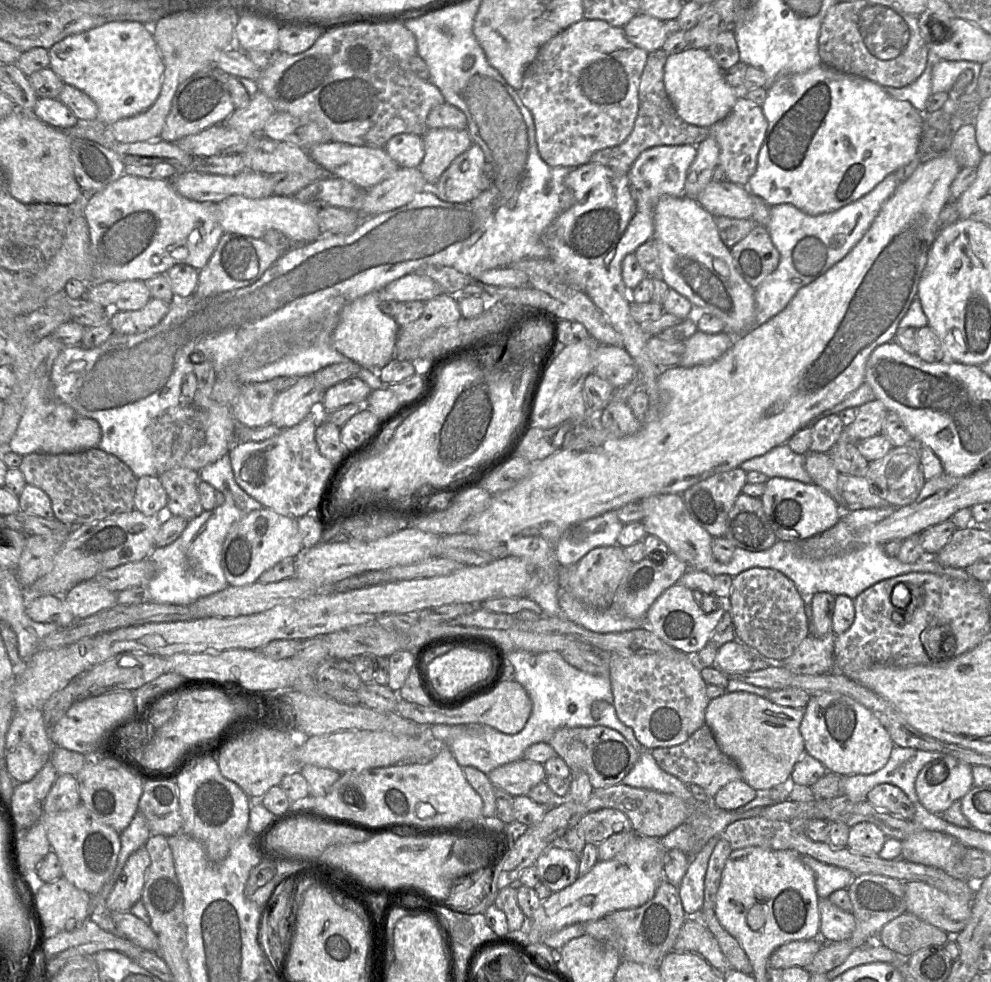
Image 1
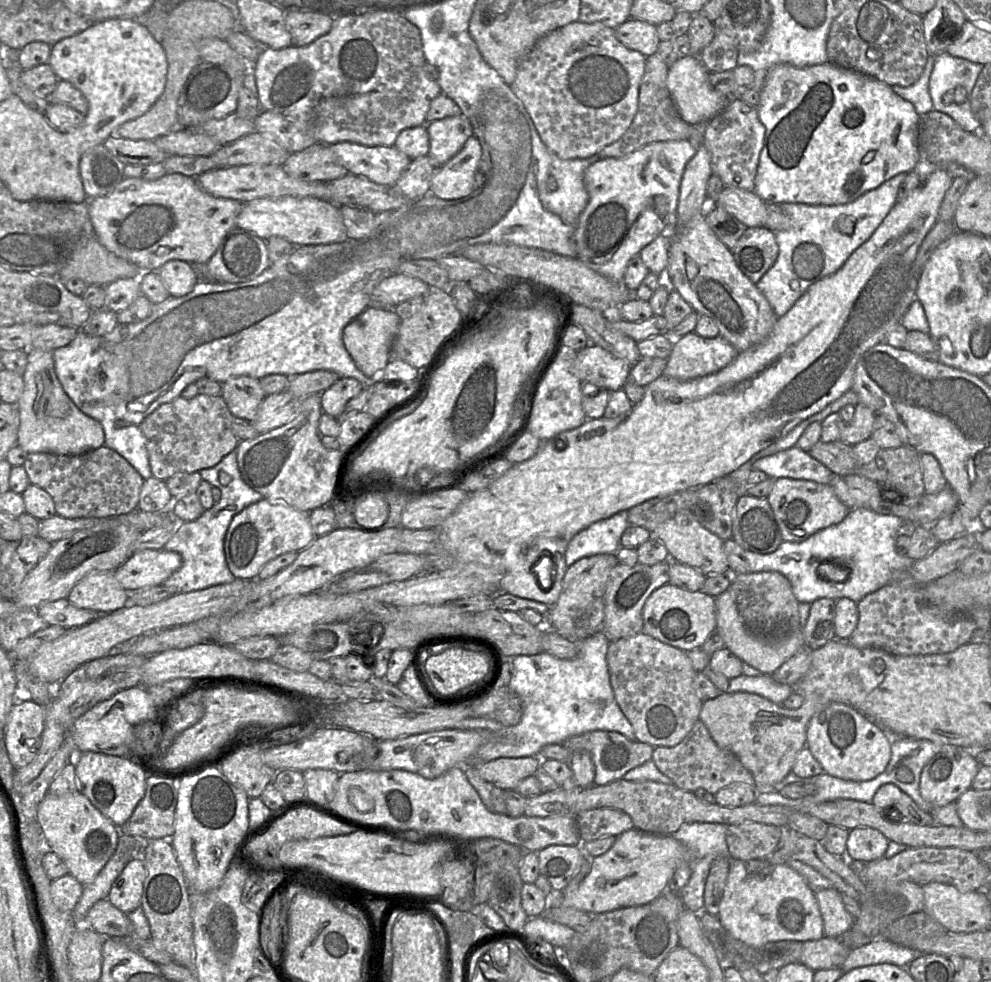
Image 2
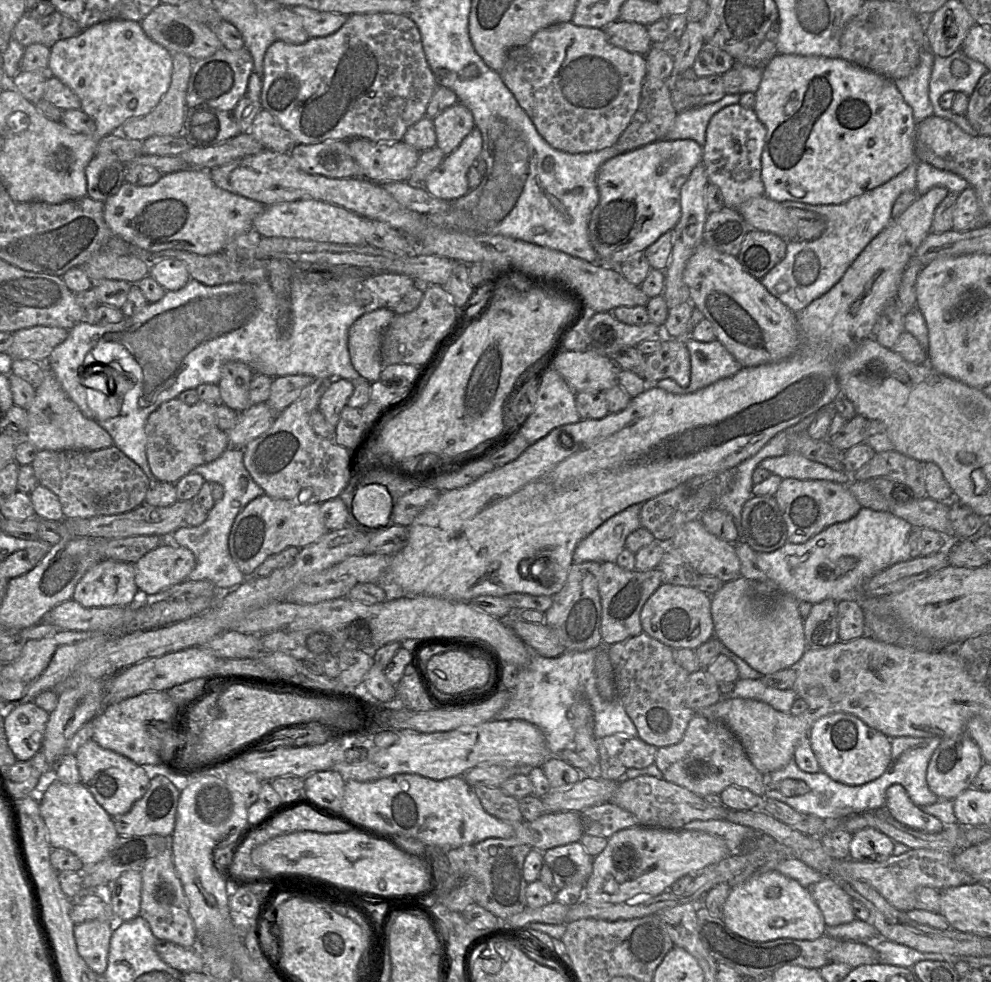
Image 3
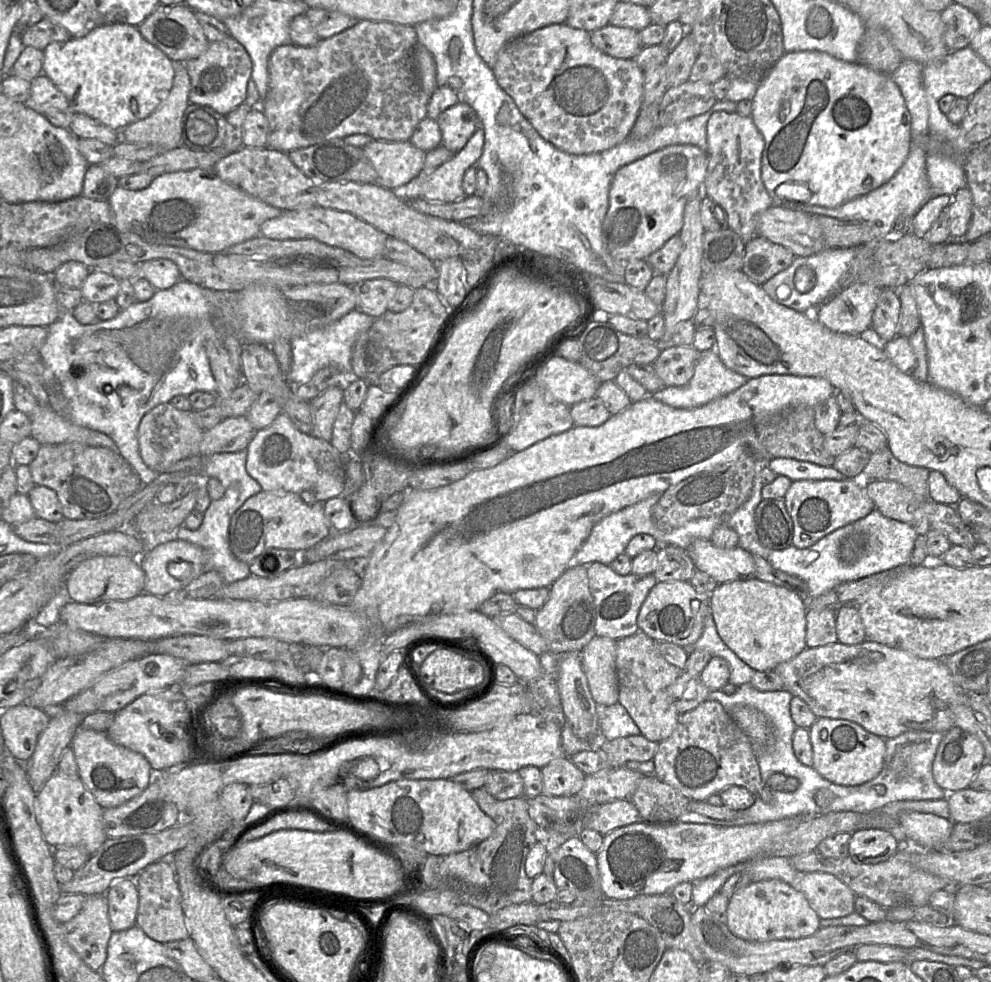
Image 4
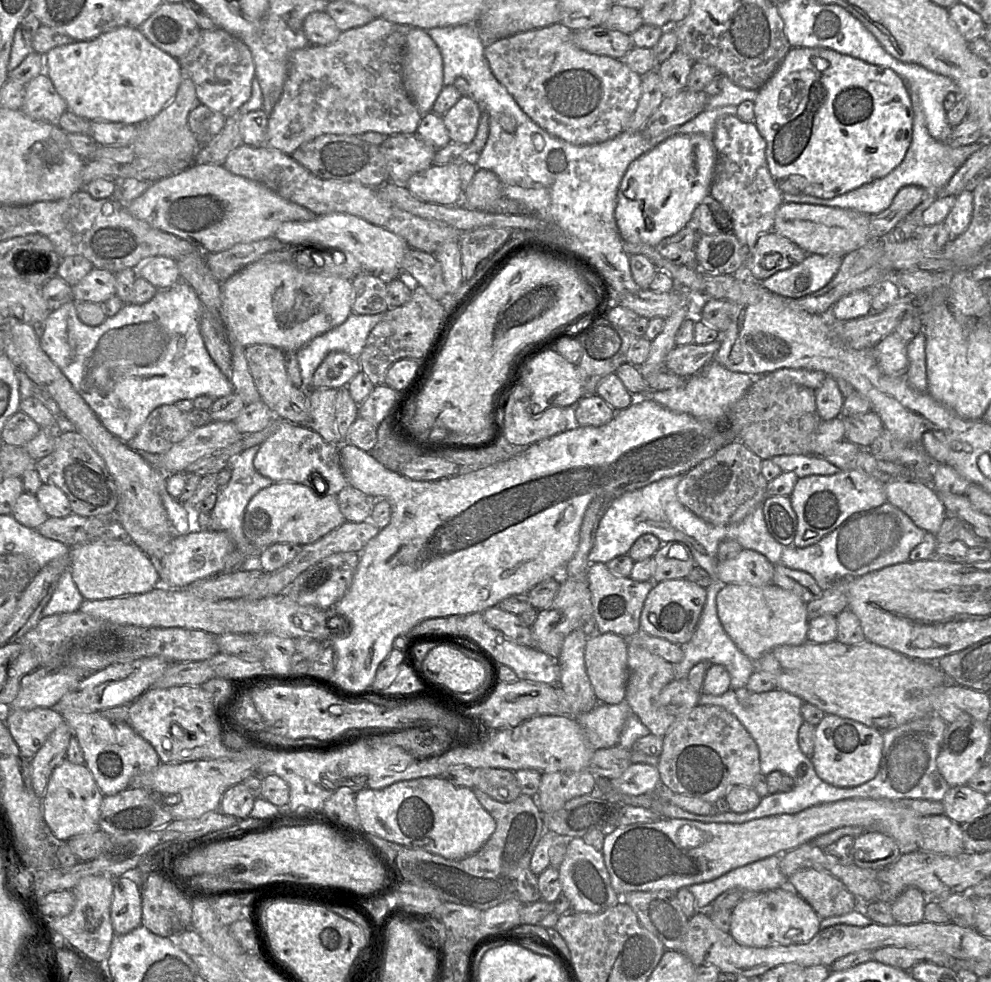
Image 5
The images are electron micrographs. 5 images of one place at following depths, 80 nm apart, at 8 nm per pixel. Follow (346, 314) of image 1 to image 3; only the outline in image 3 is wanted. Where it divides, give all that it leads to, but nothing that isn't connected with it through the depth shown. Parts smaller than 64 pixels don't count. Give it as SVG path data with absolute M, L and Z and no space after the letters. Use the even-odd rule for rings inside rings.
M391 309L367 311L350 327L348 351L351 363L367 382L379 381L384 365L380 359L382 335L393 320Z

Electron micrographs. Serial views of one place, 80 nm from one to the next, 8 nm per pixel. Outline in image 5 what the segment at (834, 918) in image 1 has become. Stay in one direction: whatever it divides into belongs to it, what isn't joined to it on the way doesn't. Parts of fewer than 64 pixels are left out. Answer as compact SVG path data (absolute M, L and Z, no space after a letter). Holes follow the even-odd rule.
M813 868L792 874L788 887L809 903L821 919L845 915L859 908L857 898L838 878Z

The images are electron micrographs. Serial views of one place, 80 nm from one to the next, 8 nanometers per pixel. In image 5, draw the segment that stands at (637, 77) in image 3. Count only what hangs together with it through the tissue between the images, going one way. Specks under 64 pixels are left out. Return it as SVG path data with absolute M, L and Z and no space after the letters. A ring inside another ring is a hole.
M558 22L496 40L484 47L484 55L496 79L522 110L549 134L574 145L604 142L624 131L641 96L642 76L619 59L582 50L573 42L572 34L571 29Z

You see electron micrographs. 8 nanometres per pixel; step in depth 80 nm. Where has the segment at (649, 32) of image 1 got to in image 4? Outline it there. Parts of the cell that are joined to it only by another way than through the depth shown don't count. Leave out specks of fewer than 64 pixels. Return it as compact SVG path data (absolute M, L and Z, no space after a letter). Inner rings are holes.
M608 24L590 32L592 44L614 58L633 59L643 48L639 31Z

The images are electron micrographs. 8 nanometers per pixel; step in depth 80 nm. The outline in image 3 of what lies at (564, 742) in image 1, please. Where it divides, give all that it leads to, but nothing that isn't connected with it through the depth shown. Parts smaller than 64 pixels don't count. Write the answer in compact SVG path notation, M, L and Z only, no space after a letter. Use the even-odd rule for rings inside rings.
M613 734L596 738L599 754L597 776L620 781L631 768L645 768L655 761L657 747L641 740L638 736Z

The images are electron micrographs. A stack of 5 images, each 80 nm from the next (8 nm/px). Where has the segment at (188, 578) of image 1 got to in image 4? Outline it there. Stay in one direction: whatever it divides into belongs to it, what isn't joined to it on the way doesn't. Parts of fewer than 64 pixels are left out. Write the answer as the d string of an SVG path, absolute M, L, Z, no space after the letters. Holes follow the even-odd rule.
M246 449L237 452L215 453L210 456L192 456L174 463L164 472L172 473L197 468L199 469L198 472L192 475L216 478L223 485L225 489L223 496L218 500L213 500L204 511L201 526L196 530L189 530L181 525L175 532L175 538L203 548L206 552L205 571L215 570L219 572L224 584L233 583L250 575L250 564L237 560L229 547L229 527L232 516L248 498L262 491L260 484L247 473L246 459Z

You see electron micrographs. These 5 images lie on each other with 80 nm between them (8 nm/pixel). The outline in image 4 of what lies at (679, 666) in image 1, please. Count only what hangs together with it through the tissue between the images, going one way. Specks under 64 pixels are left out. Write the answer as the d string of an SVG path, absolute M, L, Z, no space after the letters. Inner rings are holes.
M642 631L616 641L616 672L619 686L619 703L640 729L640 734L650 741L660 743L674 732L680 714L670 701L668 687L682 670L662 656L657 641Z

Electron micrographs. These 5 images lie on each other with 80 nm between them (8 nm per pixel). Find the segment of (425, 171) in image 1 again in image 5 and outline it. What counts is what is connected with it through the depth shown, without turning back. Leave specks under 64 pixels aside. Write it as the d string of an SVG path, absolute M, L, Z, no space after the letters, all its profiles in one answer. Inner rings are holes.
M462 96L442 117L451 142L469 145L477 133L482 110L479 104L468 96Z

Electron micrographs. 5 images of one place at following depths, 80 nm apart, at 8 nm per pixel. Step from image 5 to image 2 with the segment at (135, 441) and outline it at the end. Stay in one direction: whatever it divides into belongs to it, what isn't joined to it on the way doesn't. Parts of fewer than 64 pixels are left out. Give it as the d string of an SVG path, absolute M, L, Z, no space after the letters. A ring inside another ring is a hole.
M198 394L192 399L179 396L160 405L142 423L153 476L165 481L177 473L199 472L219 463L239 443L230 429L231 416L232 413L220 395Z

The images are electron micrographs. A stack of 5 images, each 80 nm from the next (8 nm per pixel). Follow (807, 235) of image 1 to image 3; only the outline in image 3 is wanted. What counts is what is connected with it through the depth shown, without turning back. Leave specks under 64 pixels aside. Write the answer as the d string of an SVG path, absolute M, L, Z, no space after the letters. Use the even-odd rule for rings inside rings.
M917 160L883 185L843 204L811 205L794 201L782 202L781 204L789 209L801 209L823 216L827 226L818 239L787 242L784 259L763 277L761 284L772 296L798 314L841 280L864 248L890 223L892 208L897 198L904 192L915 190L916 185ZM778 284L786 284L787 290L779 293Z

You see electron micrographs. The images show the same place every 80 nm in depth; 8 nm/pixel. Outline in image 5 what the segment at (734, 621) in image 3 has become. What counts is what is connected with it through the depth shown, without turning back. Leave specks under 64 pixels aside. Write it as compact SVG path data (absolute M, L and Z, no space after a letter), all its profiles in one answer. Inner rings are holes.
M726 584L718 593L716 604L724 630L753 662L777 646L799 646L808 641L808 603L789 590L774 584L759 587Z

